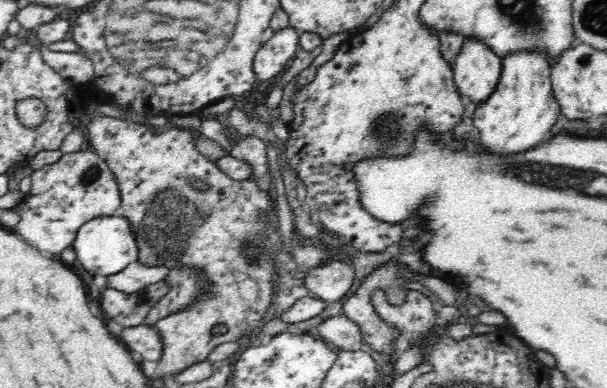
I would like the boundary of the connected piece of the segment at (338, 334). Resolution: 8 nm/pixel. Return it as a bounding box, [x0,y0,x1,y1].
[313,316,362,350]

